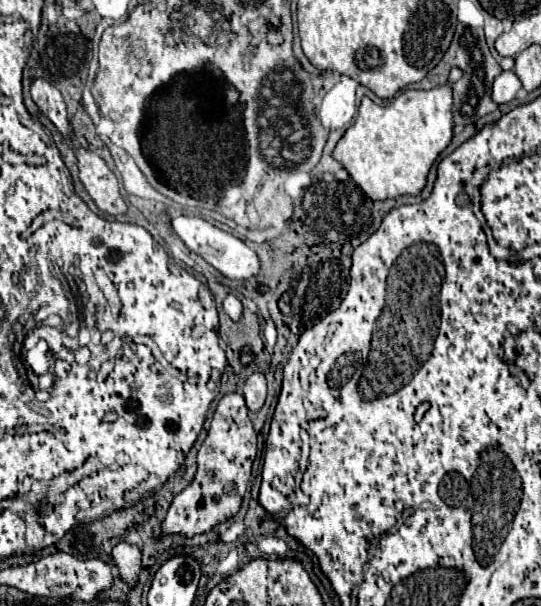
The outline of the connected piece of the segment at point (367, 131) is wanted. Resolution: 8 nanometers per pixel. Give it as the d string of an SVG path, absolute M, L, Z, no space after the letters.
M454 67L448 75L448 83L434 87L430 91L406 89L400 95L396 95L390 105L376 105L370 97L362 97L358 117L346 129L346 133L338 141L332 155L336 161L340 161L344 165L344 169L360 185L360 189L364 193L368 193L368 197L372 197L374 201L380 201L380 199L394 199L400 195L418 195L424 189L432 163L452 141L452 127L454 127L452 83L456 83L460 77L462 77L462 71L458 67Z

